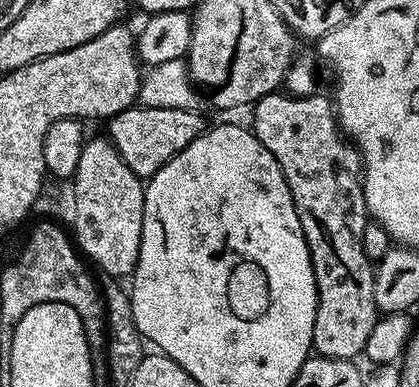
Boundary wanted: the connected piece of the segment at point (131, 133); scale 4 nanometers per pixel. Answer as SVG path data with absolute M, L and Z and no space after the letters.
M135 106L124 110L120 114L109 117L110 136L109 143L115 152L125 164L132 174L136 174L139 178L149 178L155 176L163 166L170 161L173 156L180 154L186 147L190 145L196 137L202 135L206 131L207 121L202 121L202 116L190 106L175 106L173 108L148 108L145 106Z

